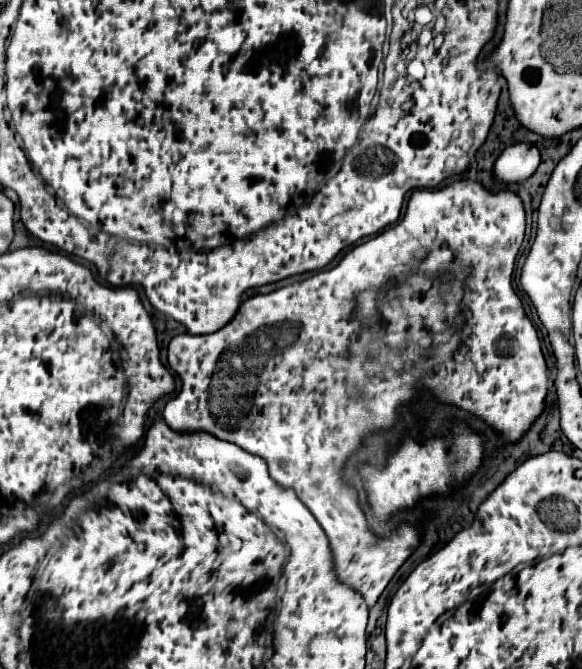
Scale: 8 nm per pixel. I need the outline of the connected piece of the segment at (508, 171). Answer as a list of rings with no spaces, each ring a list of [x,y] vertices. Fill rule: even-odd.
[[[513,144],[495,162],[495,178],[501,182],[523,182],[537,170],[539,162],[541,154],[535,144]]]

